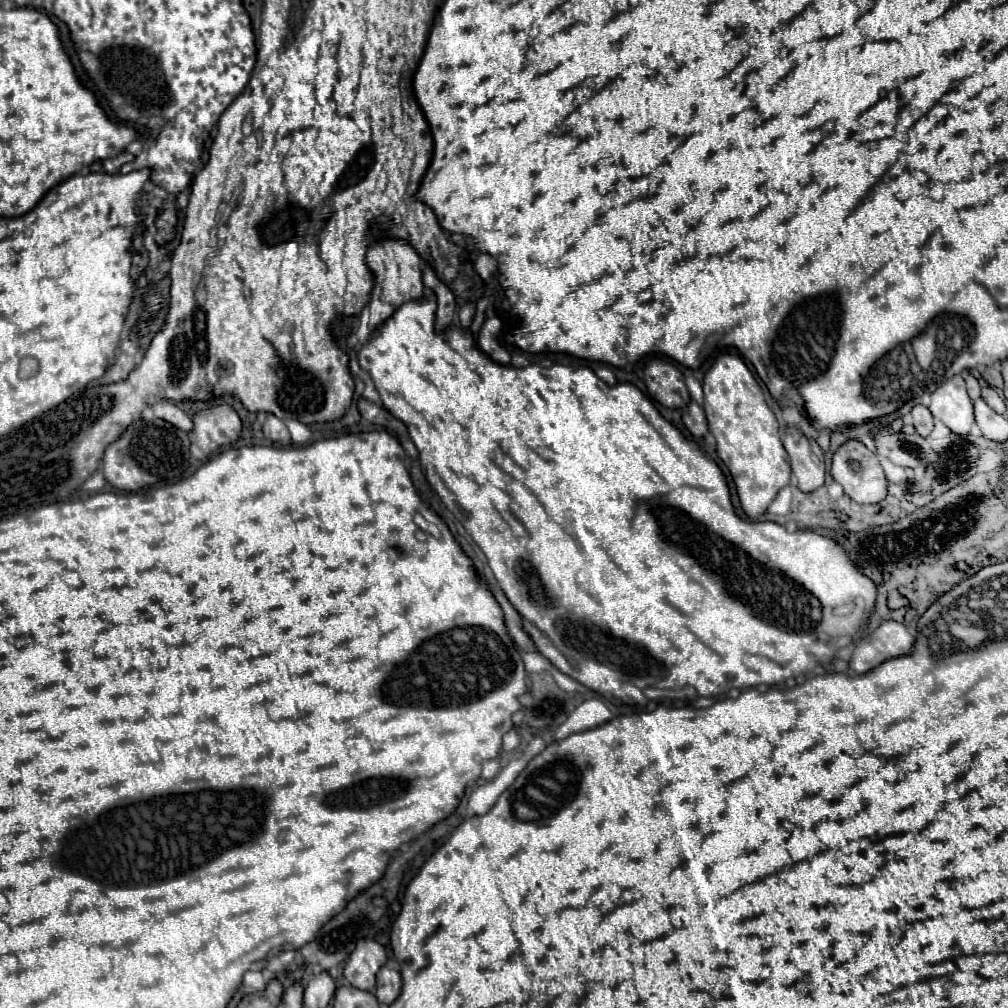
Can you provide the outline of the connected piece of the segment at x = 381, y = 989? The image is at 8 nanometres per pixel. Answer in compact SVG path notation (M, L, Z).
M387 966L377 972L377 1000L383 1004L393 1004L401 994L401 976L397 970L389 970Z

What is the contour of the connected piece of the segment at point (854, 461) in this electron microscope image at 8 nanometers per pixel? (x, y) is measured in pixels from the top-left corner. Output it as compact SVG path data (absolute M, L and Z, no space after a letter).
M857 440L845 442L833 454L831 476L859 504L877 504L887 496L887 478L879 458Z

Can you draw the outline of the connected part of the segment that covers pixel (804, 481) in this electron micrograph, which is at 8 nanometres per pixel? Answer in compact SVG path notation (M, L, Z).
M787 428L783 446L791 458L791 468L801 492L813 492L825 484L825 458L817 442L807 440L801 432Z

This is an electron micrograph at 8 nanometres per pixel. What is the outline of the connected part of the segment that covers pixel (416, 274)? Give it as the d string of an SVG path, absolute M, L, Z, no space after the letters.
M383 238L379 242L373 242L367 248L367 264L375 274L375 286L369 302L369 310L371 310L369 328L371 332L375 332L401 304L419 300L425 294L423 268L421 268L419 254L405 240L393 240L393 238Z

